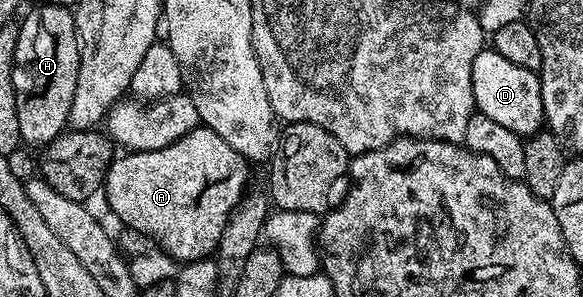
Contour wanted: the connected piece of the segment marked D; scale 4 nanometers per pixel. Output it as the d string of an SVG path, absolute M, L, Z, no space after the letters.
M486 48L475 56L475 64L471 64L471 88L474 107L483 116L491 116L491 120L503 124L503 128L511 128L511 132L522 136L535 134L542 129L545 113L541 79L534 71L519 68L519 64L503 60L497 50Z

